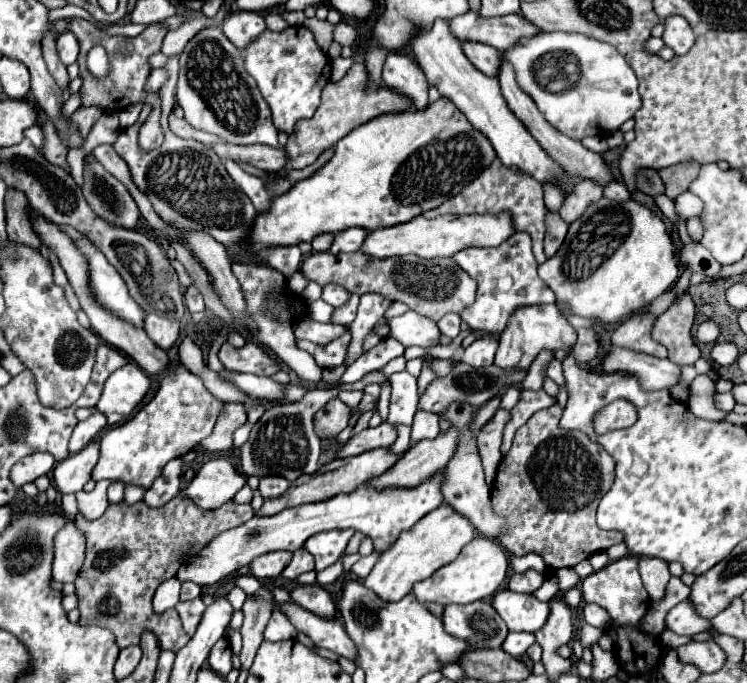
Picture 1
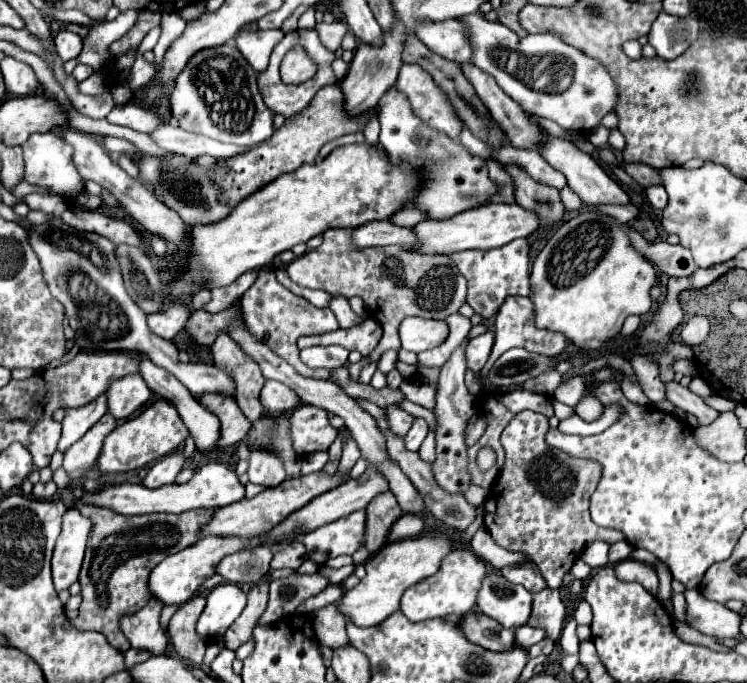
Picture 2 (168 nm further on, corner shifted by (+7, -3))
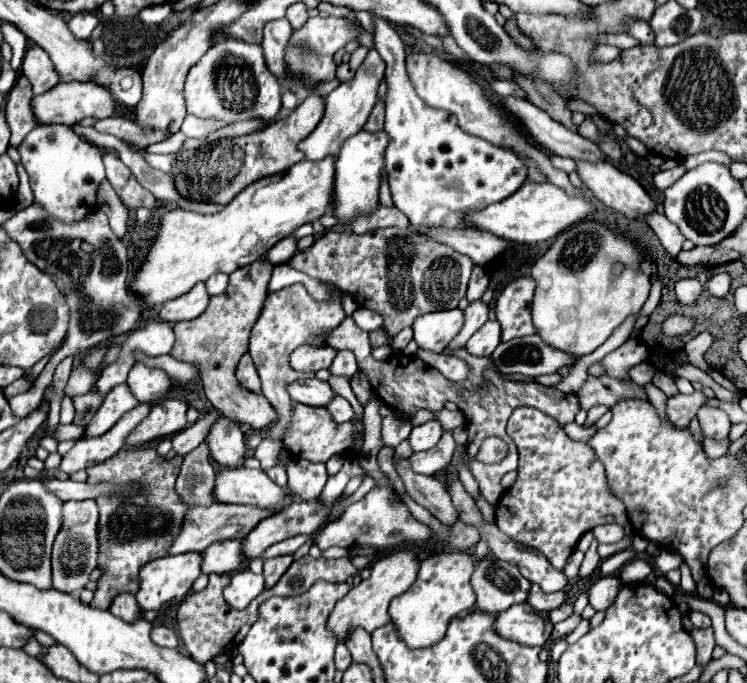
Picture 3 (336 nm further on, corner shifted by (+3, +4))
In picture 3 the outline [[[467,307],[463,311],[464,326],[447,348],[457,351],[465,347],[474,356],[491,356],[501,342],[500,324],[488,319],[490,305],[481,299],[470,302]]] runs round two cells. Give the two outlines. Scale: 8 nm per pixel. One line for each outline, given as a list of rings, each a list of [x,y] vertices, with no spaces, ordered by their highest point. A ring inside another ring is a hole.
[[[481,299],[470,302],[467,307],[463,311],[465,316],[463,328],[447,346],[451,351],[457,351],[459,348],[467,346],[468,339],[489,320],[488,310],[490,305],[482,302]]]
[[[487,320],[469,339],[467,352],[474,356],[491,356],[501,342],[501,327],[496,320]]]

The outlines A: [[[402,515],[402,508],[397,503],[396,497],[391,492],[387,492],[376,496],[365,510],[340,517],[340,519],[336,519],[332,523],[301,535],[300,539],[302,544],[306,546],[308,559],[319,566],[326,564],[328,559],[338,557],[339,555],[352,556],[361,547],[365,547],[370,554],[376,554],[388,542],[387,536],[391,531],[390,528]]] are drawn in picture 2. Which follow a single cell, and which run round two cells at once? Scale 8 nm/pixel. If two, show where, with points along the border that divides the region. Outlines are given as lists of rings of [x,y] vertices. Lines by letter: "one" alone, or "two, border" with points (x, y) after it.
A: two, border (365, 510), (364, 528), (363, 546)

